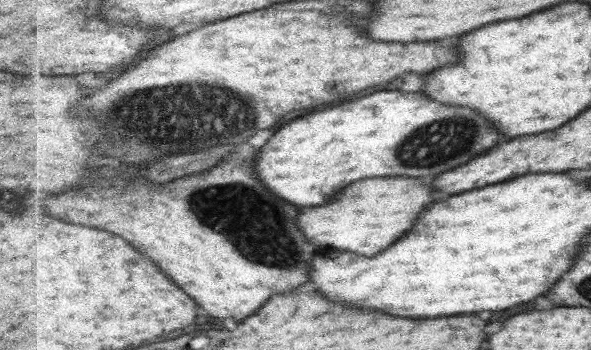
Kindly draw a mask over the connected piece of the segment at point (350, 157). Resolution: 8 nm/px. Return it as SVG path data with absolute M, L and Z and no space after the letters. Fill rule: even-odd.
M378 91L288 123L260 149L256 171L260 179L286 201L298 207L318 207L326 205L328 197L332 201L344 187L360 179L406 175L424 177L430 183L438 175L496 147L500 139L506 139L506 135L498 133L498 129L474 109L442 105L422 92Z

